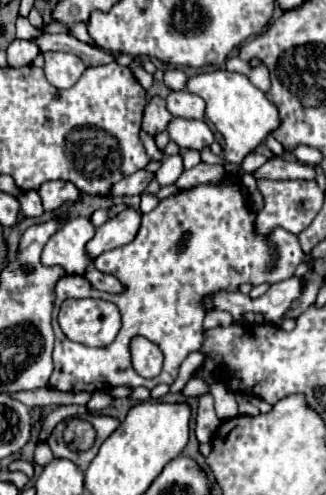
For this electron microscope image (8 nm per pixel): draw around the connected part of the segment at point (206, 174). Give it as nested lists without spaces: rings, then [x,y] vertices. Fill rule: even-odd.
[[[198,163],[196,167],[186,169],[186,171],[178,177],[176,187],[178,187],[178,189],[190,189],[190,187],[200,185],[200,183],[218,183],[224,175],[226,175],[226,171],[224,171],[222,165]]]

